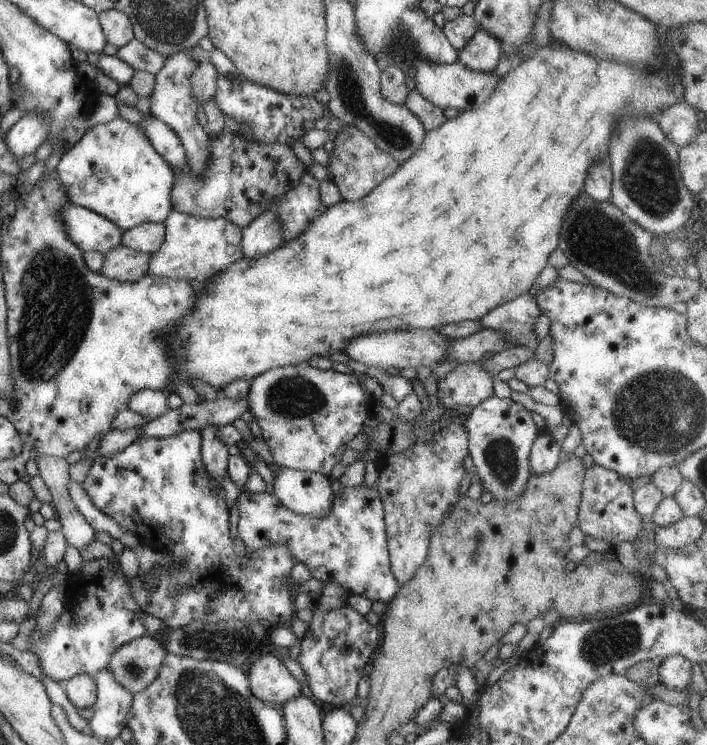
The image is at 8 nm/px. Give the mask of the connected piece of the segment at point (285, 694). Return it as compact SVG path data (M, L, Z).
M272 654L262 655L246 672L252 694L264 702L284 704L298 698L307 688L294 678L282 660Z

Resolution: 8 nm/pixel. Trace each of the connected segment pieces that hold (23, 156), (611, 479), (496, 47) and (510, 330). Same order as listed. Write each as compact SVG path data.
M40 112L24 113L10 128L10 132L6 133L6 146L17 161L27 163L47 139L48 130L48 122L44 116L40 116Z
M596 464L586 469L578 512L579 526L585 536L610 542L613 549L622 542L633 543L642 532L642 516L635 508L633 494L630 481L622 478L617 472Z
M478 28L470 42L459 51L458 63L476 72L493 73L502 57L502 44L490 32Z
M526 292L502 306L496 306L479 322L484 329L502 332L506 342L526 346L534 352L540 341L534 333L534 323L541 314L536 300L537 297Z

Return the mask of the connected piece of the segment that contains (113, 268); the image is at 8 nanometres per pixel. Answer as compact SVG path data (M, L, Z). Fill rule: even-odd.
M121 244L104 254L101 273L120 282L136 282L142 276L148 275L150 258L152 256L147 253L132 250Z

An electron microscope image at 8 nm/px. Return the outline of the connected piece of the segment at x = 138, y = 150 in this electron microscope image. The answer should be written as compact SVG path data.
M116 117L108 124L89 128L76 144L66 150L57 165L58 180L66 196L76 206L93 210L111 220L121 230L130 230L145 222L164 223L172 208L170 194L174 186L173 168L156 152L138 124Z

